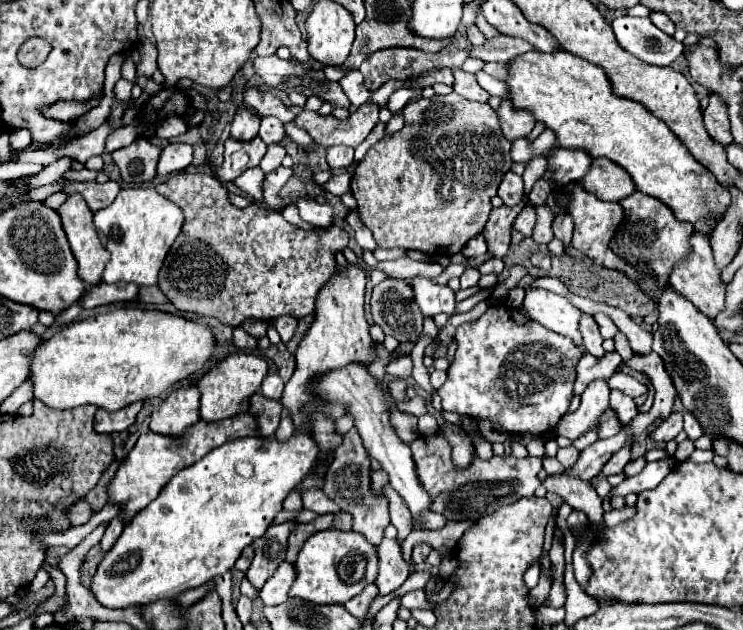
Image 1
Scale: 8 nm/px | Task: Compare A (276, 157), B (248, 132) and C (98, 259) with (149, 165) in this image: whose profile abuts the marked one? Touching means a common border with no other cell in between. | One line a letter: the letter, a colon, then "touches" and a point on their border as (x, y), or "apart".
A: apart
B: apart
C: apart

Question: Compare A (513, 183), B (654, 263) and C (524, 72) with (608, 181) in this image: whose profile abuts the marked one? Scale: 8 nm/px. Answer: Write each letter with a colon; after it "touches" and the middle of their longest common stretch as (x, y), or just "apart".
A: apart
B: touches (628, 195)
C: touches (621, 167)

